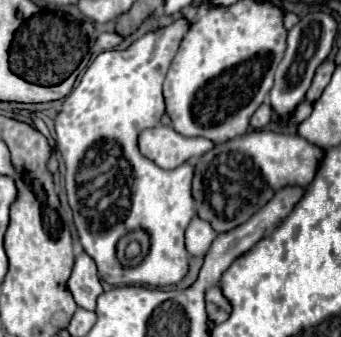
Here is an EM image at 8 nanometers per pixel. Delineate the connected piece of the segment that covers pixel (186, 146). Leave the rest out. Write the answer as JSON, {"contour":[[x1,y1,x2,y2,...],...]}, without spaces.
{"contour":[[172,126,148,128,138,138,140,152,160,168,176,168,184,162,200,158,214,144,208,138,186,138]]}

